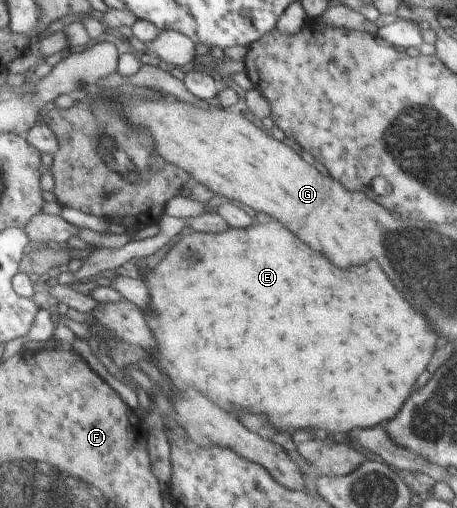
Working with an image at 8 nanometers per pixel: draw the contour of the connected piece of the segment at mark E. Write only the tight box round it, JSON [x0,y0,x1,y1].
[139,220,434,438]

